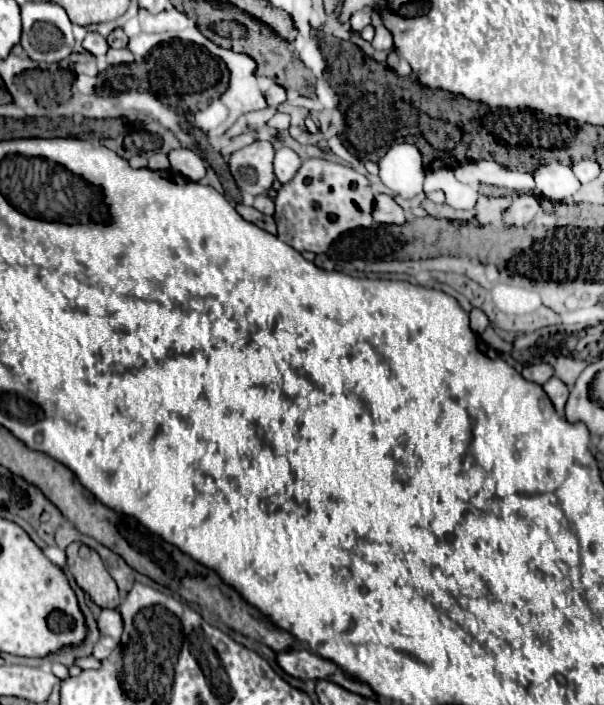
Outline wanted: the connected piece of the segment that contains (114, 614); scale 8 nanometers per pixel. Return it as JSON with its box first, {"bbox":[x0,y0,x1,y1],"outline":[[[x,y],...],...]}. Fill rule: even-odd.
{"bbox":[98,610,122,638],"outline":[[[102,610],[102,614],[98,616],[98,626],[102,634],[110,638],[120,638],[122,636],[122,614],[118,610]]]}

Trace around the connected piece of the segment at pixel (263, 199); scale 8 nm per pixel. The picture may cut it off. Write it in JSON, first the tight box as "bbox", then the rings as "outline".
{"bbox":[254,196,274,214],"outline":[[[256,196],[254,198],[254,208],[260,210],[262,214],[274,214],[274,202],[268,196]]]}

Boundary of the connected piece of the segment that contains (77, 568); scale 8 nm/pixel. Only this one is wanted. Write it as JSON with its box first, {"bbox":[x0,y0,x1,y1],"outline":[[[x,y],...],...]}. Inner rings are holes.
{"bbox":[66,542,120,608],"outline":[[[74,542],[66,548],[68,568],[74,574],[78,586],[90,594],[90,598],[102,608],[118,608],[120,596],[114,578],[106,572],[98,554],[86,544]]]}

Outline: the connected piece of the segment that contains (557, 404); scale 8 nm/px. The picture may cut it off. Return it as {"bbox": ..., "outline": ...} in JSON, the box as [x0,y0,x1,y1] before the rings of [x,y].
{"bbox":[542,376,568,416],"outline":[[[552,376],[542,388],[544,388],[544,392],[548,394],[548,398],[552,400],[556,412],[558,412],[560,416],[564,416],[564,406],[566,406],[566,400],[568,400],[568,386],[566,386],[560,378]]]}

